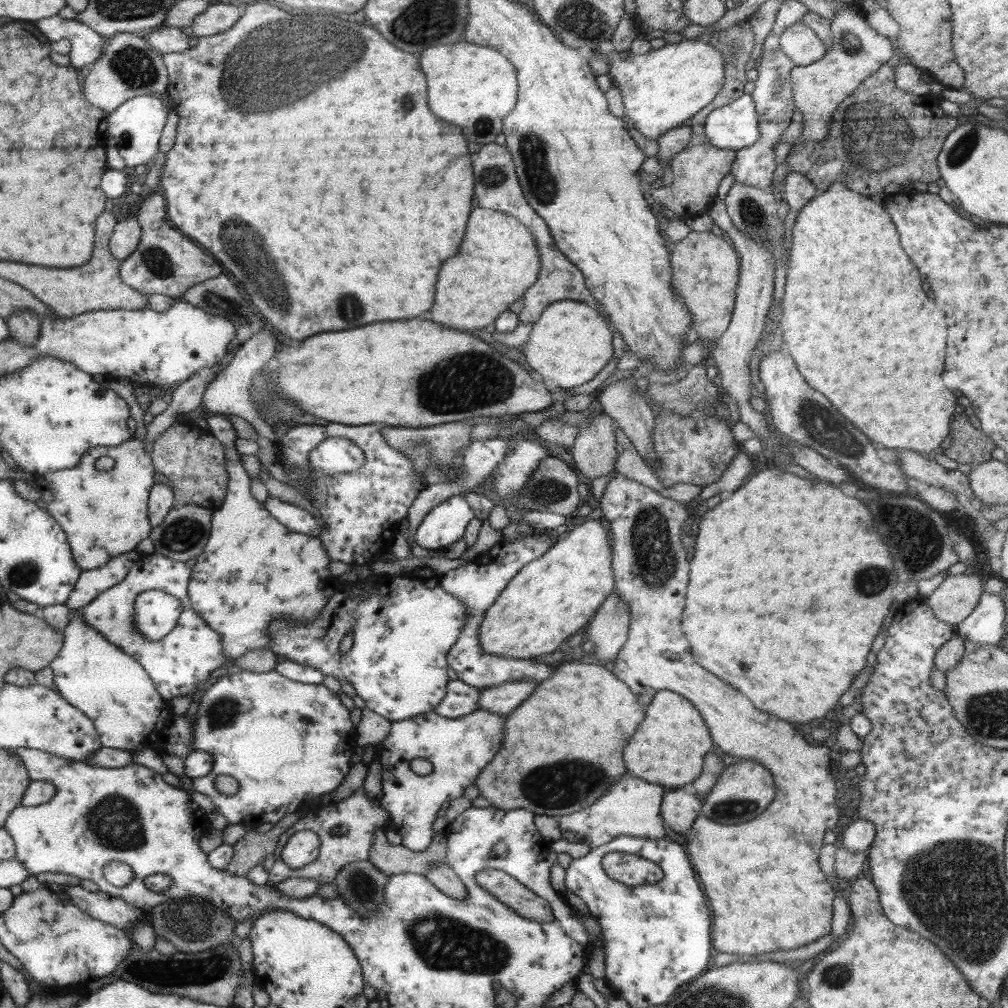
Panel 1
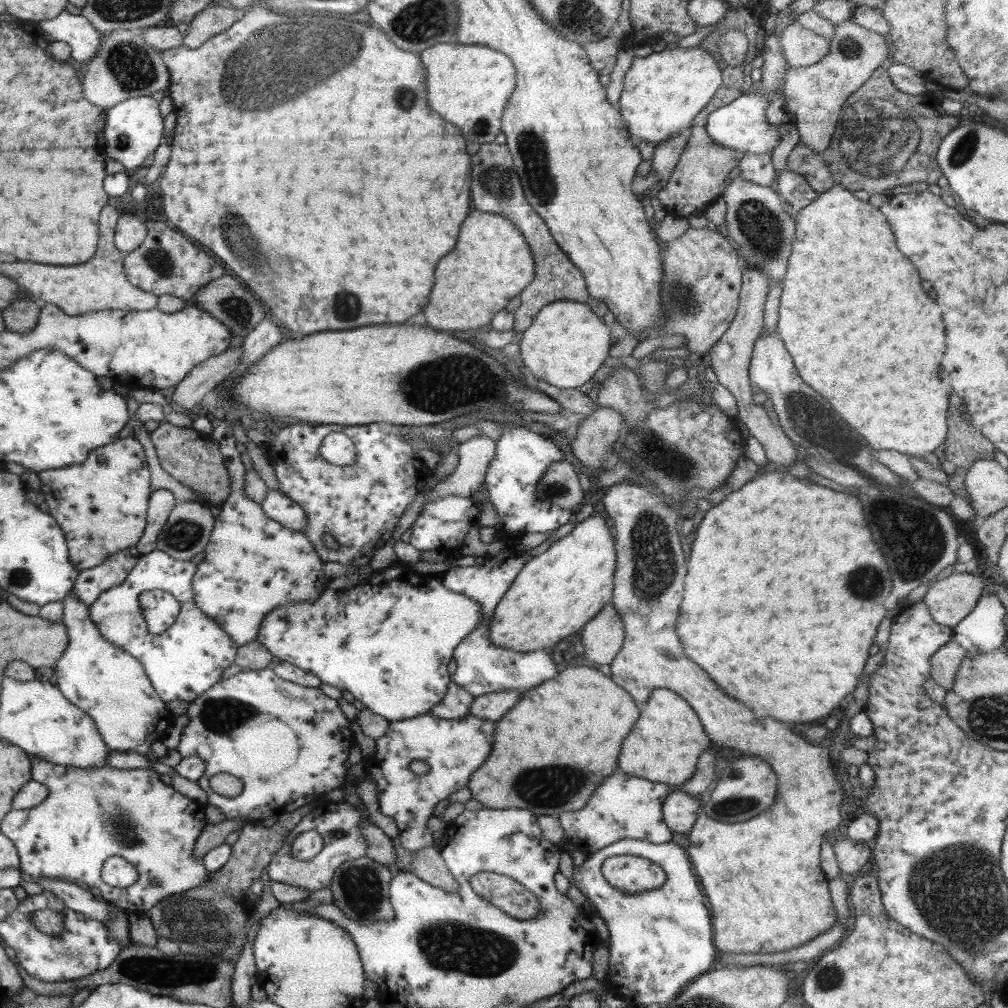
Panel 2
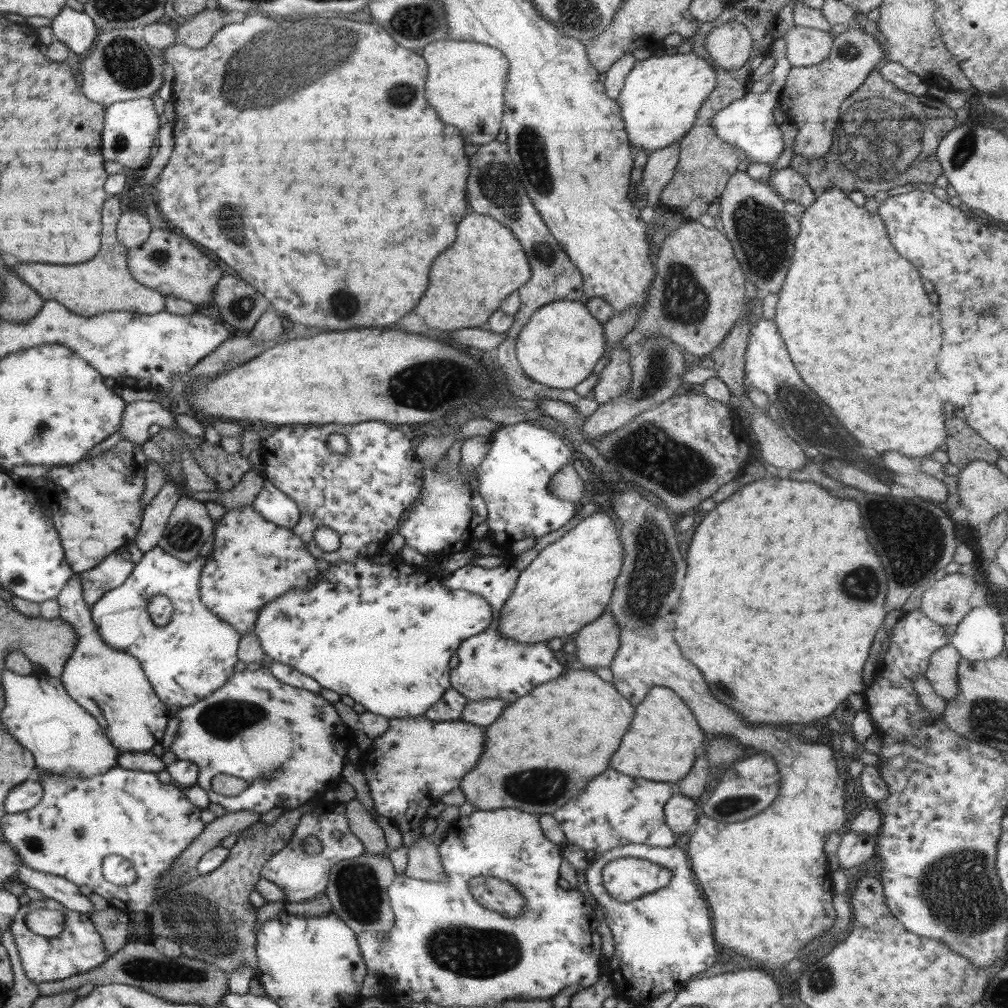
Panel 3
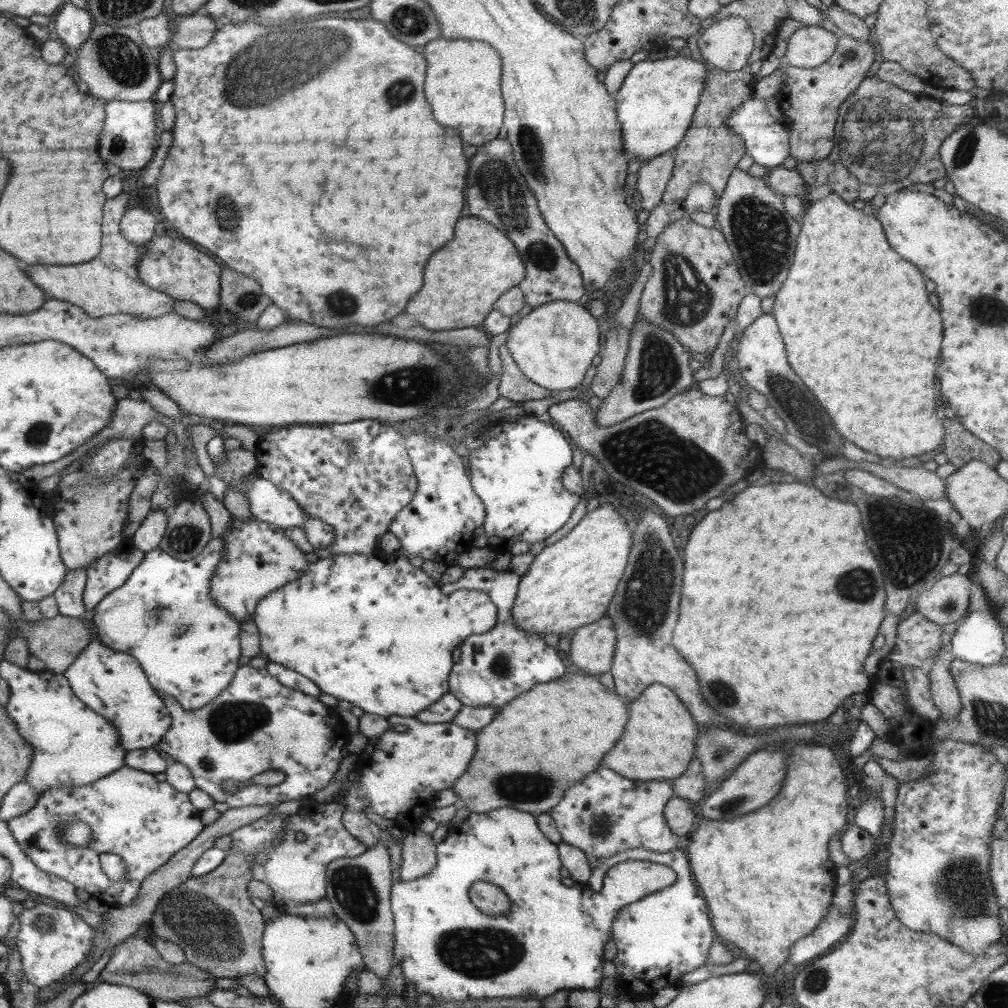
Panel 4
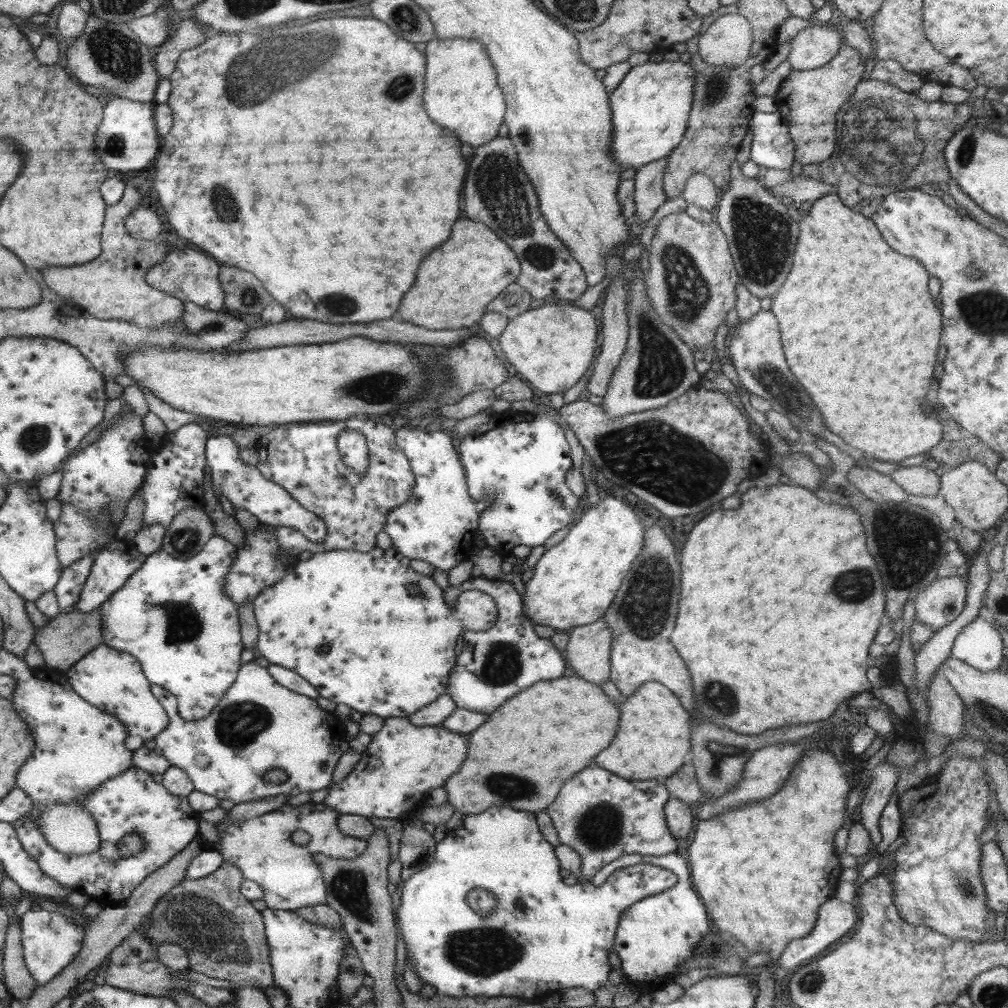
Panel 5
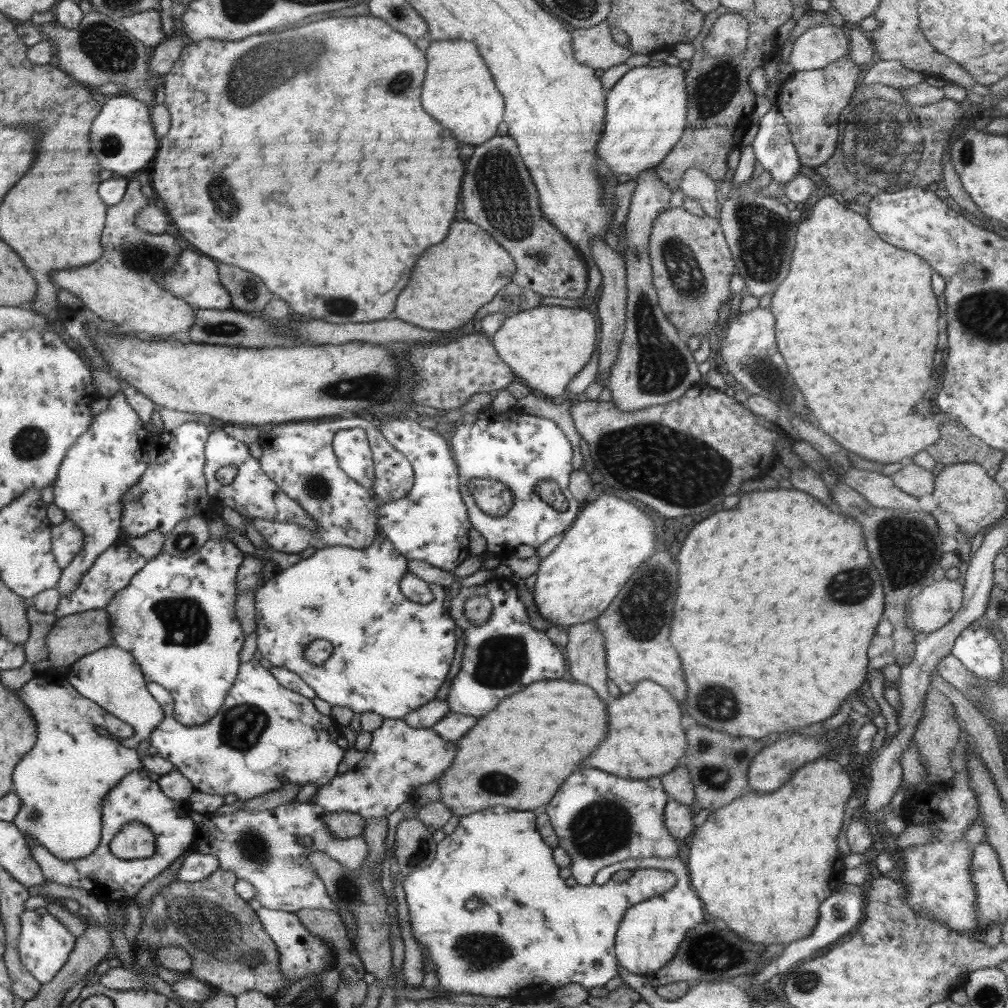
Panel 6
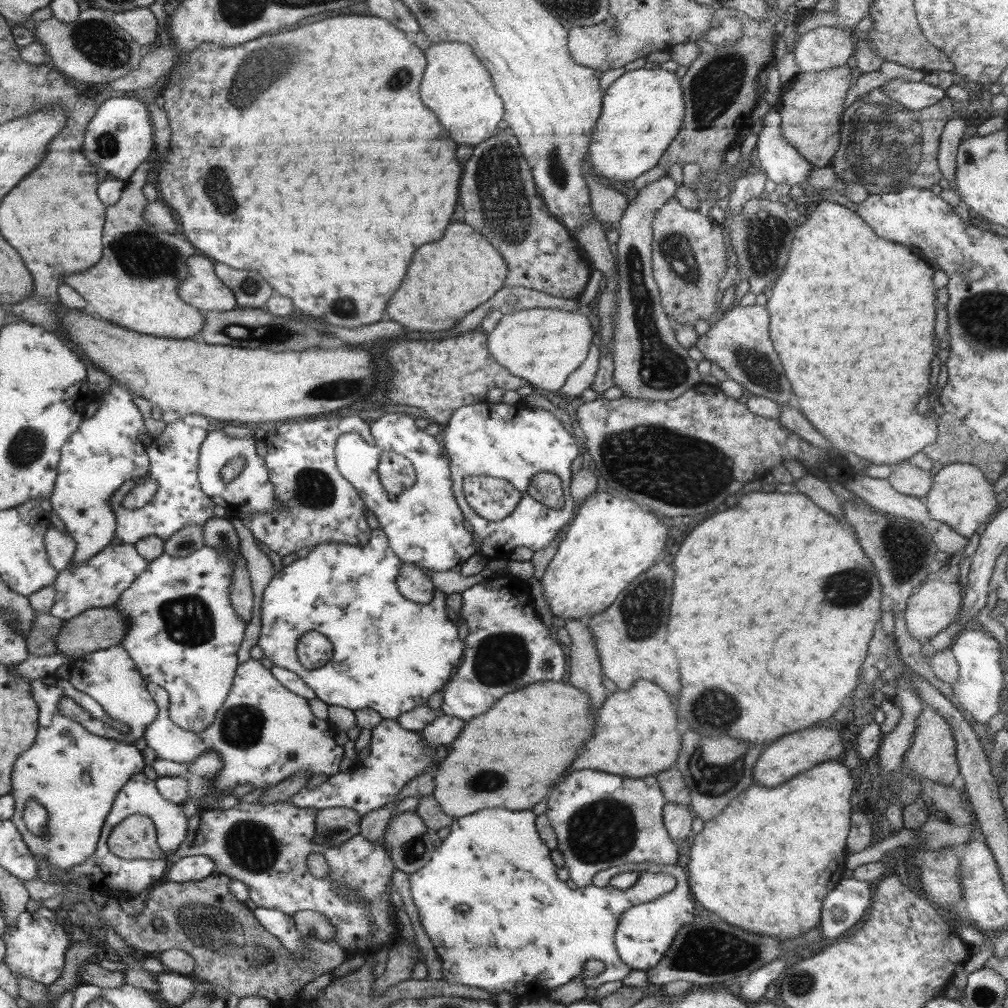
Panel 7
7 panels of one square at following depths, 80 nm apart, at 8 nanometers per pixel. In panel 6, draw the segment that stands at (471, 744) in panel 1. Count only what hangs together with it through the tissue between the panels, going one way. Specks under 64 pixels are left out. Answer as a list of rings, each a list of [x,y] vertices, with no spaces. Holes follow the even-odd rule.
[[[383,719],[382,724],[371,734],[372,741],[364,758],[351,771],[336,775],[328,784],[320,786],[308,803],[321,806],[327,812],[346,811],[359,814],[366,820],[388,817],[406,800],[414,800],[413,793],[416,787],[440,780],[452,764],[452,758],[456,756],[456,742],[444,740],[432,727],[412,728],[404,719]]]

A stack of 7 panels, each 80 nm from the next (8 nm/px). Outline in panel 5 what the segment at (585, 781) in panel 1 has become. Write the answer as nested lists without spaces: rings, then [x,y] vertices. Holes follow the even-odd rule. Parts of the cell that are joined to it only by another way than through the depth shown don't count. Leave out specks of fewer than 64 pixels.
[[[576,674],[563,676],[554,682],[538,682],[528,692],[516,694],[494,710],[476,732],[470,734],[468,758],[444,784],[448,803],[464,815],[480,814],[492,806],[512,806],[514,810],[539,813],[556,800],[560,788],[580,770],[584,770],[598,752],[602,752],[616,736],[620,722],[618,708],[608,702],[608,696]]]

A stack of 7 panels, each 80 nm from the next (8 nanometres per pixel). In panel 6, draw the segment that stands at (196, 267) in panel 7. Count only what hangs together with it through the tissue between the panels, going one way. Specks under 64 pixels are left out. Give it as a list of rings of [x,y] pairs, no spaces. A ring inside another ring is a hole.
[[[192,247],[178,255],[177,263],[157,283],[193,307],[216,310],[231,308],[231,296],[219,279],[218,262],[200,252],[192,252]]]

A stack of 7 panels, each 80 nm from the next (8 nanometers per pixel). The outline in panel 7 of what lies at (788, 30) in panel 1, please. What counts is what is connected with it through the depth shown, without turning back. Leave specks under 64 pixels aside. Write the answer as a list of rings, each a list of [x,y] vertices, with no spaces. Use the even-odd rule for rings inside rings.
[[[819,26],[800,38],[793,50],[800,72],[822,72],[846,66],[855,46],[849,31],[835,26]]]

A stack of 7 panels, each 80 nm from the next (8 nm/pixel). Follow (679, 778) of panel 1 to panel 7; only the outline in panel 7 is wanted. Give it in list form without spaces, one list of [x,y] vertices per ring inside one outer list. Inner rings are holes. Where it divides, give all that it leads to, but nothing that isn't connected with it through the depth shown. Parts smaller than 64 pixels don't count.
[[[638,679],[628,690],[610,693],[604,706],[598,710],[596,734],[586,746],[586,752],[567,768],[564,778],[576,770],[592,768],[604,770],[608,774],[642,778],[656,776],[662,770],[674,766],[680,754],[680,736],[676,730],[676,712],[672,702],[668,704],[668,694],[660,686],[649,680]]]

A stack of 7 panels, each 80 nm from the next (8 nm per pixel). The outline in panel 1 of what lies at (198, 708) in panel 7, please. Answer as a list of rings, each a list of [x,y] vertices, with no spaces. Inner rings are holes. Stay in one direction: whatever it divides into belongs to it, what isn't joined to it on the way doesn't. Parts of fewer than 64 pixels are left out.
[[[155,553],[142,555],[141,560],[130,568],[123,582],[108,588],[94,597],[92,602],[77,609],[86,624],[103,634],[108,642],[118,646],[147,670],[158,694],[167,702],[176,696],[194,695],[202,684],[206,684],[206,680],[218,676],[222,665],[230,662],[224,655],[220,635],[191,607],[188,595],[190,576],[191,568],[184,562],[177,562]],[[148,590],[166,592],[176,597],[183,606],[182,616],[177,620],[176,626],[162,640],[156,642],[150,642],[143,634],[139,634],[133,622],[136,597]]]

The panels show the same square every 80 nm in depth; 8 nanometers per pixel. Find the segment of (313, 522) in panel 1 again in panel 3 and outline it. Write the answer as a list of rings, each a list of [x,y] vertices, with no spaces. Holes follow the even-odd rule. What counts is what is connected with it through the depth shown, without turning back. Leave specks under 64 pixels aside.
[[[264,479],[264,487],[262,487],[262,490],[258,493],[252,506],[258,511],[258,514],[260,514],[262,518],[288,529],[294,529],[303,511],[297,506],[295,497],[284,494],[268,479]]]

